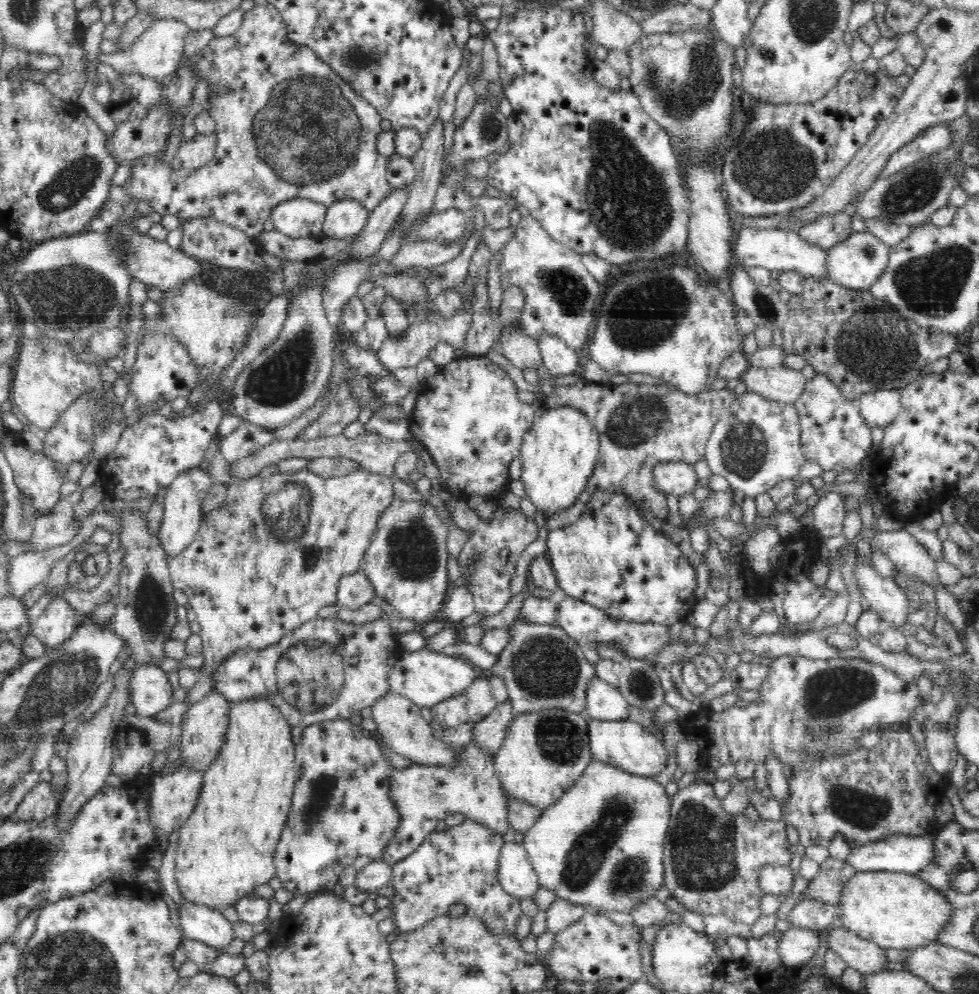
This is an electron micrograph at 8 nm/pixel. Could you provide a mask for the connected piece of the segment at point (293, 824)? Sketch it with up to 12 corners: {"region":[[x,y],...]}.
{"region":[[307,726],[274,850],[293,896],[332,892],[394,838],[392,752]]}

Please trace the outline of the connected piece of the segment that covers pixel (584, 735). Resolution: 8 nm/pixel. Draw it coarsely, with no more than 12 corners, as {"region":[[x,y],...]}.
{"region":[[585,715],[511,720],[493,767],[545,809],[592,760]]}

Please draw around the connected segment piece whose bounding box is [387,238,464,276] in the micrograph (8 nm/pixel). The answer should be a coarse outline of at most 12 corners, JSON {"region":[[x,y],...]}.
{"region":[[404,243],[391,258],[394,272],[429,269],[450,262],[464,248],[450,244]]}

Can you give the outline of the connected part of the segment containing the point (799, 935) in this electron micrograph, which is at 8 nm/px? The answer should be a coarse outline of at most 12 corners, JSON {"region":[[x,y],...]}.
{"region":[[789,927],[778,955],[788,967],[809,962],[820,936],[804,927]]}

